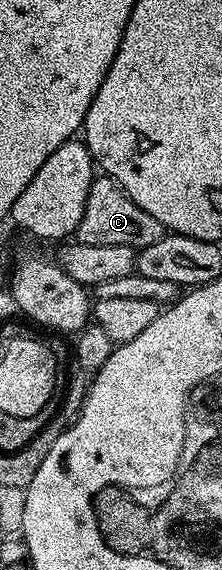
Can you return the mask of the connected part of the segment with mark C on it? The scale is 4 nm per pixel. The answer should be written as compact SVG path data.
M101 173L91 181L87 205L75 232L76 242L83 245L127 245L140 249L155 245L155 241L159 241L166 234L165 226L155 221L151 213L143 213L143 209L139 209L139 205L135 205L131 197L127 197L125 190L114 179Z

